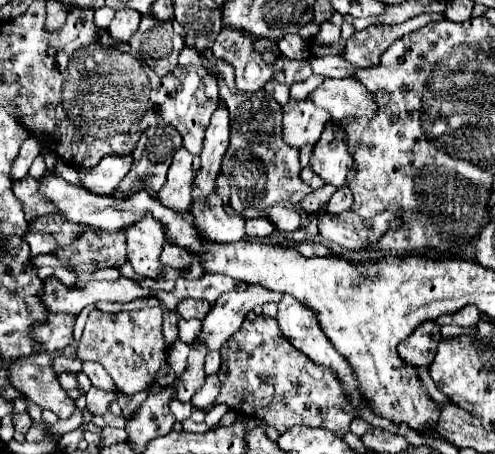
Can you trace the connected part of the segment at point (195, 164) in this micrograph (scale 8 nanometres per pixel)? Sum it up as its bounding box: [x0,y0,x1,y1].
[159,148,201,212]

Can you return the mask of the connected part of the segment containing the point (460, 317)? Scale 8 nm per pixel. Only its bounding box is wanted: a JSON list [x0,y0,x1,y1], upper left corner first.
[435,306,479,328]

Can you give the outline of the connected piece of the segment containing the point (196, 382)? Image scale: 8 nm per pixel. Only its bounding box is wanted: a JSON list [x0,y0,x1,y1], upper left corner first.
[177,346,207,402]

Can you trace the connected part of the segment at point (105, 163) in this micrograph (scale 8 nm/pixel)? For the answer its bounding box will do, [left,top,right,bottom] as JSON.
[77,156,133,194]

